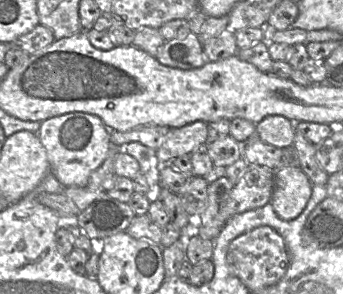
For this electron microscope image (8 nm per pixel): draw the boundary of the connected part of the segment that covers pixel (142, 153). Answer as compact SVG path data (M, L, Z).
M137 142L128 143L119 148L124 153L135 158L140 166L141 174L145 176L150 187L147 198L150 202L158 200L160 191L160 167L156 150Z

